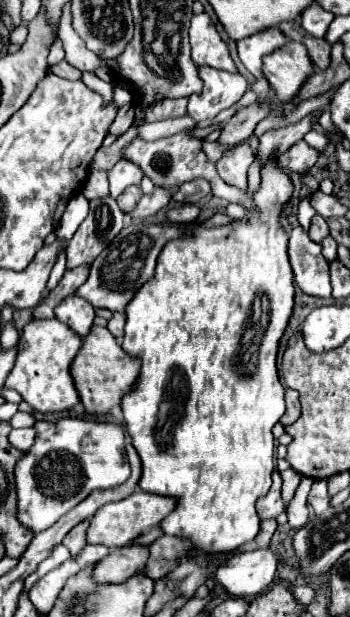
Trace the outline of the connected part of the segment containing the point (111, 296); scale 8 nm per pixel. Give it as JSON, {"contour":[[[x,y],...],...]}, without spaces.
{"contour":[[[128,225],[124,227],[112,245],[96,257],[96,261],[90,265],[90,277],[84,285],[78,287],[76,295],[86,299],[92,307],[102,307],[108,311],[120,311],[124,313],[124,307],[130,303],[134,293],[154,275],[156,259],[162,251],[162,247],[170,241],[180,237],[180,229],[172,225]]]}

